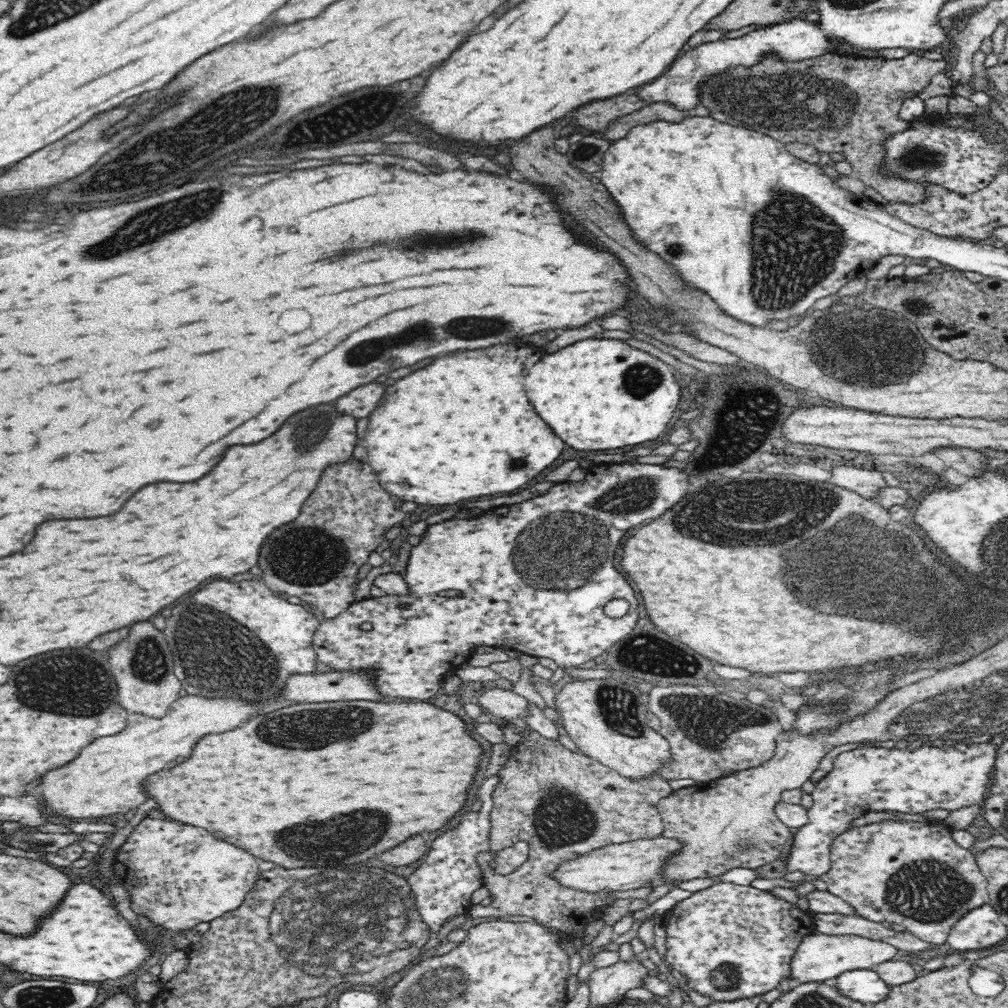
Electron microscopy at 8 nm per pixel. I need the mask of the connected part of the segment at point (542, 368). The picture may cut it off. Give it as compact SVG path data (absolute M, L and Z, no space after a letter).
M580 340L554 354L546 354L532 366L526 376L526 394L536 412L552 426L568 446L578 450L608 450L636 446L656 440L666 431L680 400L680 386L671 372L672 366L656 356L636 350L622 340Z

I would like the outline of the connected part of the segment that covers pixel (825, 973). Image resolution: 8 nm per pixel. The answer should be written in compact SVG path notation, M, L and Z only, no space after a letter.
M815 931L802 938L792 954L790 979L800 984L824 983L850 970L872 969L874 965L896 959L900 954L895 946L884 941L870 940L860 935L832 936Z

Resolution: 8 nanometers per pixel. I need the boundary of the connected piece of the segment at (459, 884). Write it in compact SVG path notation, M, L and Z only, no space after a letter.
M499 772L487 779L480 789L481 811L466 814L456 828L436 838L420 868L407 877L408 887L415 894L415 904L421 920L428 925L428 932L432 934L436 934L444 924L453 919L466 916L472 906L472 893L483 886L476 856L489 850L490 817L488 814L493 807L491 795L499 782Z

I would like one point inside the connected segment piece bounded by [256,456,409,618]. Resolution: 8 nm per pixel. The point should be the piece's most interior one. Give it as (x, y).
(317, 557)

